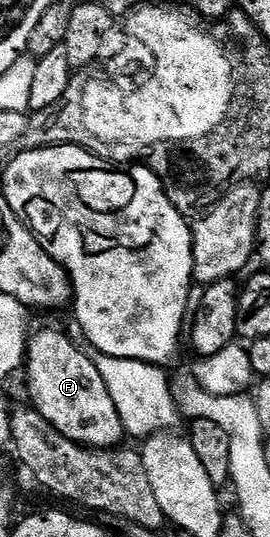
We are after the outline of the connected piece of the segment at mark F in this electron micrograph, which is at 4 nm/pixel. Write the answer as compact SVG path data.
M35 329L26 344L25 374L26 386L30 389L29 405L40 412L40 416L44 416L60 436L77 446L85 446L87 450L113 450L123 445L120 412L116 412L116 404L112 404L112 396L108 396L108 384L104 384L93 357L89 353L86 355L68 335L58 330Z

